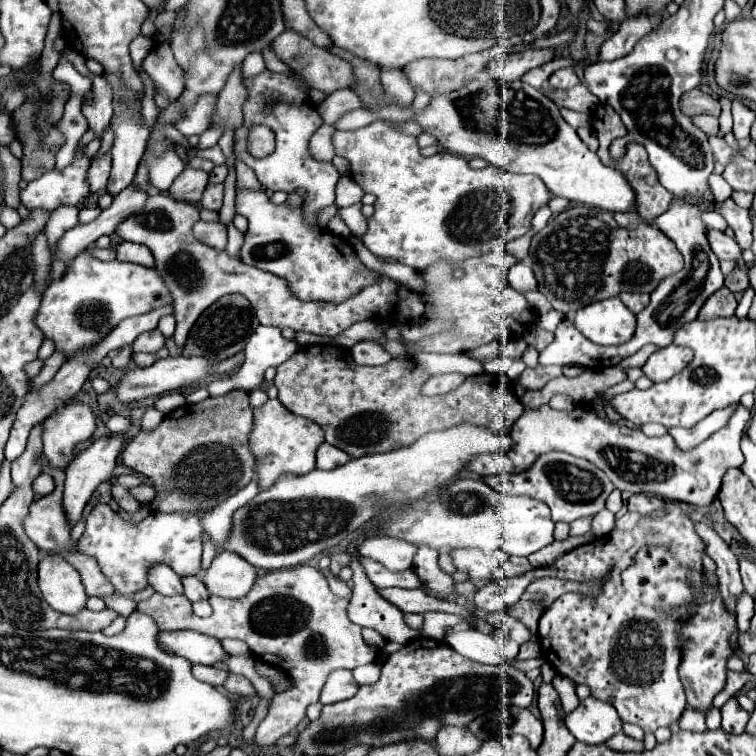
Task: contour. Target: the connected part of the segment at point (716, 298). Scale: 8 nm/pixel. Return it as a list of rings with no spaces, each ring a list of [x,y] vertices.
[[[727,287],[715,291],[701,307],[699,319],[717,319],[717,317],[731,317],[737,309],[737,301]]]

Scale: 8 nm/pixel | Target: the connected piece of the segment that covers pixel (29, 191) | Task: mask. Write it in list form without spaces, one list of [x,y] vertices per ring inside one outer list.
[[[83,151],[75,153],[75,161],[65,169],[51,169],[39,179],[31,181],[27,189],[21,191],[21,203],[29,211],[53,211],[61,203],[81,205],[83,197],[89,195],[89,185],[85,181],[91,161],[83,157]]]

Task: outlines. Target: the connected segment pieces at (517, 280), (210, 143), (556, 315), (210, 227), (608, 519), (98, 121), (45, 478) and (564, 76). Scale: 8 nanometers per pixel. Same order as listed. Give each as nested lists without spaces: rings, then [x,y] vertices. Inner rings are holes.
[[[525,261],[513,265],[513,267],[509,269],[507,279],[509,279],[509,285],[511,285],[515,291],[519,291],[519,293],[535,291],[535,289],[537,289],[537,279],[535,279],[529,263],[525,263]]]
[[[212,127],[206,130],[200,137],[199,137],[199,146],[202,149],[213,147],[218,143],[218,140],[223,134],[223,130],[221,127]]]
[[[549,311],[547,315],[541,315],[539,319],[537,319],[537,327],[541,327],[541,329],[547,329],[547,331],[555,331],[555,327],[557,327],[557,323],[561,323],[561,319],[563,319],[565,315],[561,315],[559,311]]]
[[[197,221],[193,225],[193,235],[201,243],[205,243],[209,247],[215,247],[215,249],[225,249],[225,245],[227,245],[227,229],[221,223]]]
[[[604,509],[595,515],[591,523],[591,531],[595,538],[607,535],[615,526],[615,515]]]
[[[103,75],[93,77],[93,99],[85,103],[83,115],[89,123],[89,129],[95,133],[97,139],[103,137],[105,129],[109,127],[111,115],[113,115],[113,95],[109,91],[109,85],[105,83]]]
[[[42,472],[33,482],[33,491],[40,497],[52,493],[54,489],[55,483],[53,478],[46,473]]]
[[[571,67],[567,69],[559,69],[551,75],[549,79],[549,89],[557,89],[557,91],[569,91],[571,87],[575,87],[579,83],[579,77],[575,75],[575,71]]]

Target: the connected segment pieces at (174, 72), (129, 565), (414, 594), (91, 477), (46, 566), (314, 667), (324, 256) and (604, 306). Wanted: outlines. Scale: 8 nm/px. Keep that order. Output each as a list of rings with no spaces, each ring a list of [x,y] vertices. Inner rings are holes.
[[[155,45],[153,51],[143,61],[143,69],[157,83],[155,105],[157,109],[165,109],[171,99],[177,99],[185,89],[185,77],[177,61],[173,59],[169,45]]]
[[[99,503],[87,517],[85,533],[79,539],[79,553],[97,559],[103,575],[121,595],[133,595],[147,587],[147,571],[153,563],[167,563],[177,575],[197,575],[201,571],[201,543],[205,531],[199,517],[189,513],[157,513],[151,511],[143,521],[131,525]]]
[[[391,587],[391,589],[379,589],[379,595],[383,599],[387,599],[389,603],[393,603],[395,607],[399,607],[403,613],[427,613],[427,611],[445,611],[445,613],[455,613],[455,615],[465,615],[469,617],[469,613],[459,607],[453,601],[445,601],[445,599],[437,599],[429,593],[425,593],[423,589],[399,589],[399,587]]]
[[[107,435],[107,437],[99,437],[89,449],[85,449],[81,455],[77,455],[67,471],[67,479],[65,479],[65,493],[63,493],[63,507],[67,513],[67,519],[71,525],[75,525],[81,519],[83,507],[87,505],[87,501],[91,499],[93,491],[107,479],[113,477],[113,469],[115,469],[115,461],[121,453],[121,449],[125,447],[125,443],[129,441],[127,435]]]
[[[45,555],[39,561],[39,589],[45,601],[59,613],[75,615],[85,609],[87,593],[81,577],[61,555]]]
[[[299,565],[291,569],[271,571],[257,577],[255,587],[241,599],[209,597],[213,615],[201,619],[193,613],[191,603],[183,597],[165,597],[153,593],[149,599],[137,603],[137,611],[151,615],[159,631],[193,629],[215,639],[243,639],[257,659],[283,669],[293,679],[293,689],[273,697],[267,717],[259,723],[255,747],[265,749],[287,735],[305,717],[305,709],[319,701],[321,689],[335,669],[355,669],[355,665],[373,663],[377,649],[367,645],[361,637],[361,627],[349,621],[349,599],[335,595],[329,589],[325,575],[313,565]]]
[[[237,191],[237,213],[249,219],[241,261],[285,277],[291,283],[293,295],[303,301],[339,303],[379,277],[377,271],[357,259],[347,239],[333,235],[329,229],[305,225],[301,209],[291,209],[287,203],[273,205],[263,191]]]
[[[613,297],[581,307],[575,313],[573,325],[597,345],[621,345],[633,337],[635,315],[621,303],[619,297]]]

